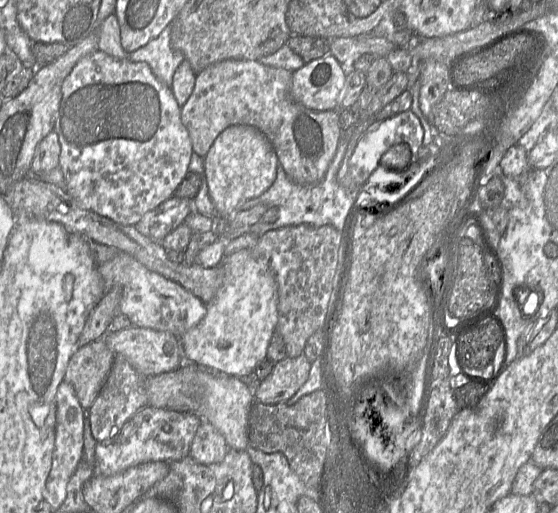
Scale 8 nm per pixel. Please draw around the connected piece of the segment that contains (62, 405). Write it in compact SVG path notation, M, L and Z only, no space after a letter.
M63 380L56 393L55 447L48 481L58 479L64 461L79 461L83 458L84 409L74 387Z

